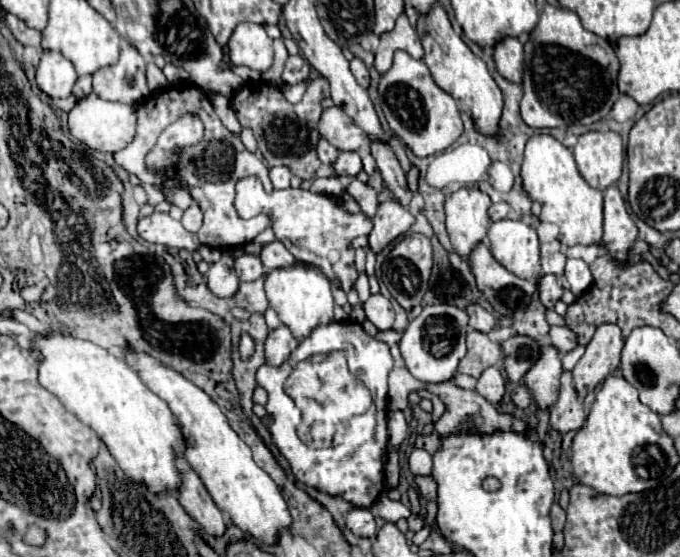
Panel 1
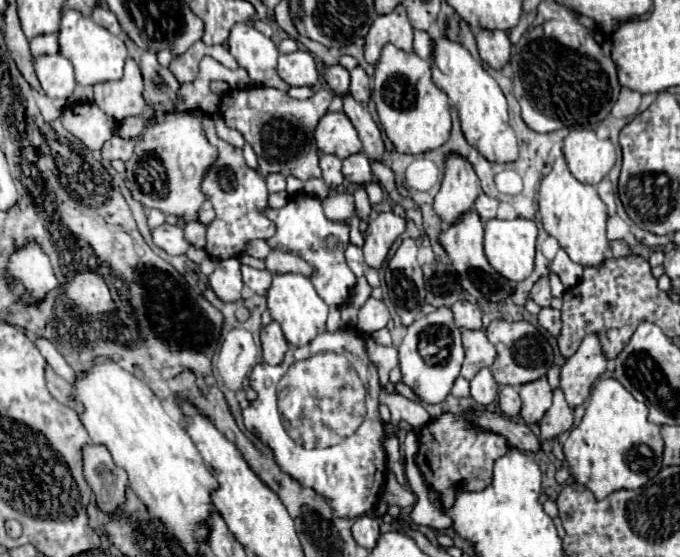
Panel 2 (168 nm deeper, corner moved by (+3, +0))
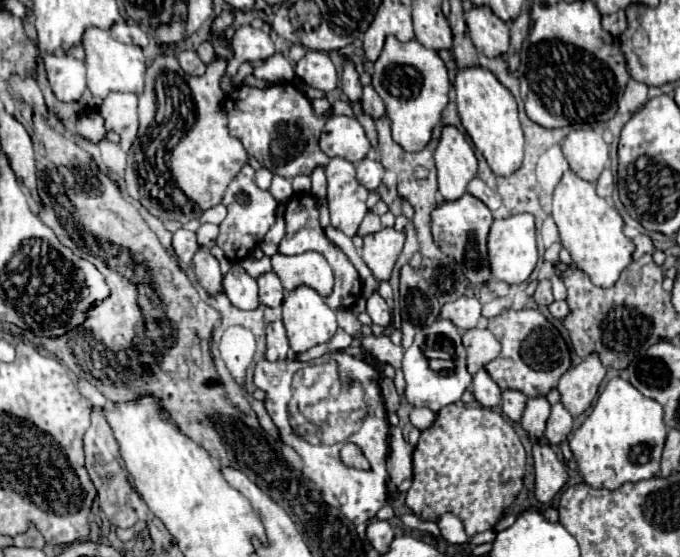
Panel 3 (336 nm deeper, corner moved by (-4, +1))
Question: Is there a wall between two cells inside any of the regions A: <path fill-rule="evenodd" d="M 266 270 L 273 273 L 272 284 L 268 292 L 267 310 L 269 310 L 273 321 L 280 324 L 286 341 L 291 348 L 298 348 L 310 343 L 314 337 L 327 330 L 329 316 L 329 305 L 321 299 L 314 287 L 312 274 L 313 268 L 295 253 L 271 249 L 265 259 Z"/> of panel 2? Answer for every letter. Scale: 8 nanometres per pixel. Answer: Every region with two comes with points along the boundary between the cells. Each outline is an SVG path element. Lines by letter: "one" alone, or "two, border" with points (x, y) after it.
A: two, border (273, 274), (275, 272), (299, 272), (311, 276)

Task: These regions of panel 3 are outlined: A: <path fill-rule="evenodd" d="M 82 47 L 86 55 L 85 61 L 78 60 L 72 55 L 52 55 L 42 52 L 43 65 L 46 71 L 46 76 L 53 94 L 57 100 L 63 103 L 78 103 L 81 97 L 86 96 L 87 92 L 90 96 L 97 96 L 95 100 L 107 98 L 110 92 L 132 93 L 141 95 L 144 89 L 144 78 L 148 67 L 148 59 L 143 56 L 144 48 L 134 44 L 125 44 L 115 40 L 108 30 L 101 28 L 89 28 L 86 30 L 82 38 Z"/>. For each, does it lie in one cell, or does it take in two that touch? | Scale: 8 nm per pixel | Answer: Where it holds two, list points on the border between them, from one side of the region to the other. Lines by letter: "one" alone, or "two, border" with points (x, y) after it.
A: two, border (84, 61), (85, 76), (87, 91)

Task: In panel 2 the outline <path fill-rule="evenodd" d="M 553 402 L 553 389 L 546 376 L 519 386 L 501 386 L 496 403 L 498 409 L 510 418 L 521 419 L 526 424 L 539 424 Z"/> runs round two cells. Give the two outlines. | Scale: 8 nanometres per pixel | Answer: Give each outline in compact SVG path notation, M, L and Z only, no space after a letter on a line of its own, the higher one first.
M546 376L517 386L522 400L520 419L526 424L539 424L553 402L553 389Z
M501 386L499 398L496 400L498 409L510 418L520 419L519 413L522 408L522 400L517 386Z

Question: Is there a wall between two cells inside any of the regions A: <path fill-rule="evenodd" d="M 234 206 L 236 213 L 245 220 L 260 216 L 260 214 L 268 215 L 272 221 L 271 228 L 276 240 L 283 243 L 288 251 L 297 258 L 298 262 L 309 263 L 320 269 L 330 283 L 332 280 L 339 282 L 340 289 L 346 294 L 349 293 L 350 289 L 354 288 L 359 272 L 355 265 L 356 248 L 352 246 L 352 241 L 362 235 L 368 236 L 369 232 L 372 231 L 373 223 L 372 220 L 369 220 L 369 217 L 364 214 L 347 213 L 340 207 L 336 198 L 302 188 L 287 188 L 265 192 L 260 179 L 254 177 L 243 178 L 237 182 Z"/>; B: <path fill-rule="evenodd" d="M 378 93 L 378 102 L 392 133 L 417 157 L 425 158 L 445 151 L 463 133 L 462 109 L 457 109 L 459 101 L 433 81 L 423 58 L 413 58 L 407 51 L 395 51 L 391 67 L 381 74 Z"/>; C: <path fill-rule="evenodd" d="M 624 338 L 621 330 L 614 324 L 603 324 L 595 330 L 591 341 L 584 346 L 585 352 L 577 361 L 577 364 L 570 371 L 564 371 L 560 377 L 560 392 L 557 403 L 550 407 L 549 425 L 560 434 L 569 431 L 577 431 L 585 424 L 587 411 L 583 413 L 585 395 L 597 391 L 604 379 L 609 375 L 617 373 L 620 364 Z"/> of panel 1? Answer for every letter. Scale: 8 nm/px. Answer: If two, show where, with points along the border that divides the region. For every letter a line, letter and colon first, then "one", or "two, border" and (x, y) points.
A: one
B: one
C: two, border (571, 372), (576, 394), (583, 401)

